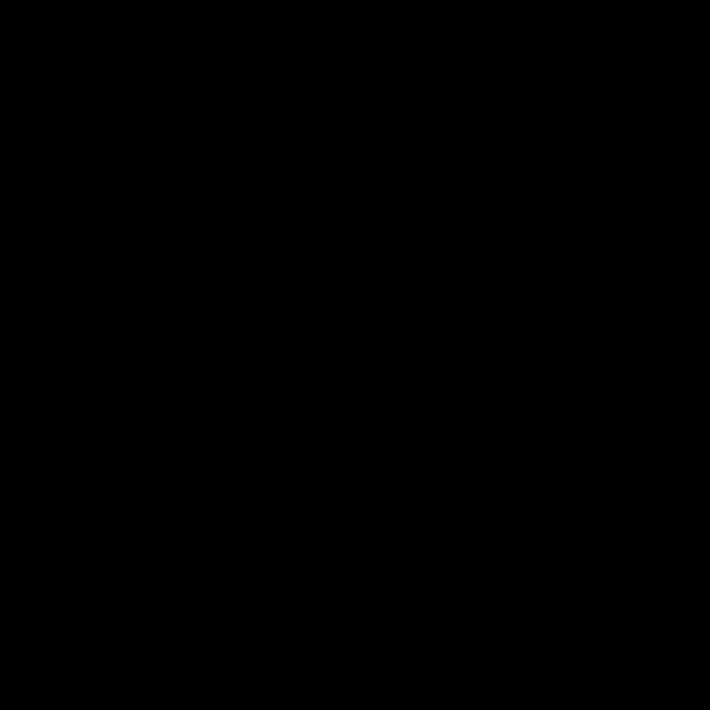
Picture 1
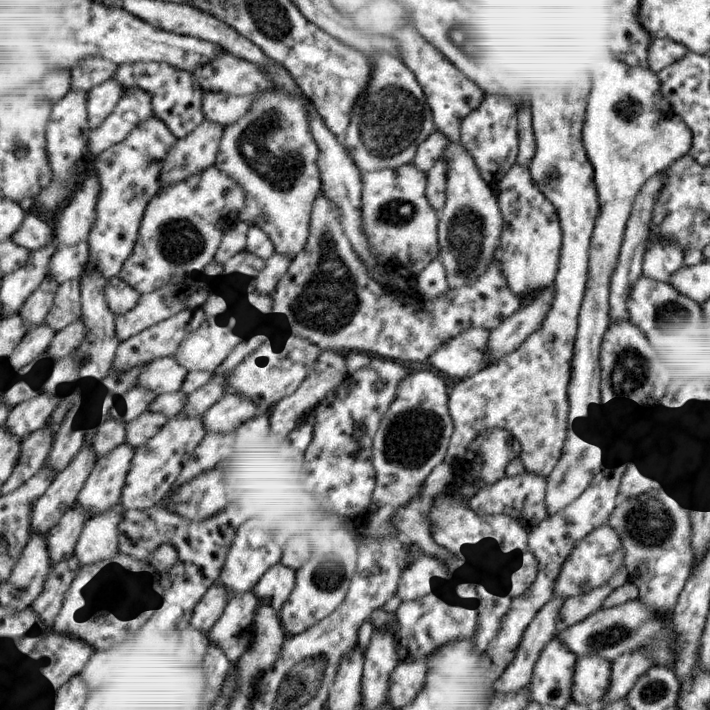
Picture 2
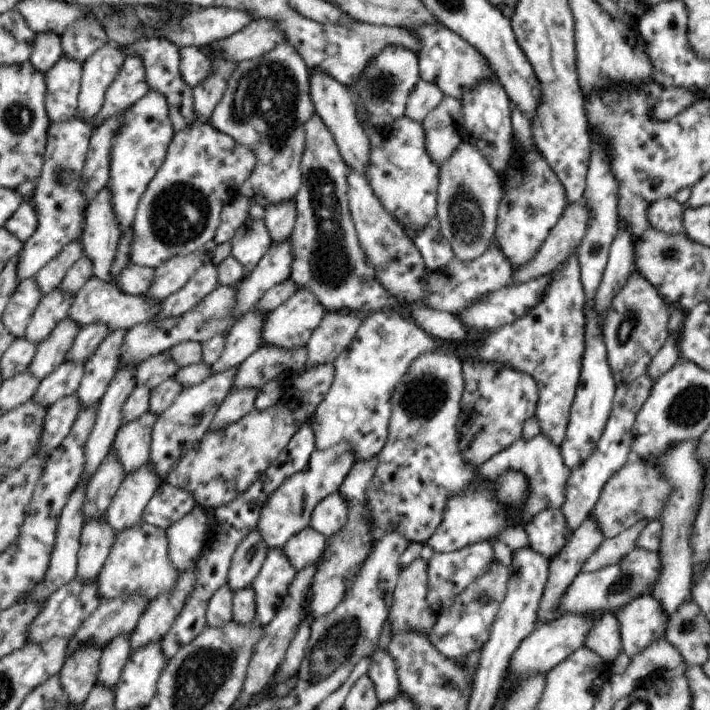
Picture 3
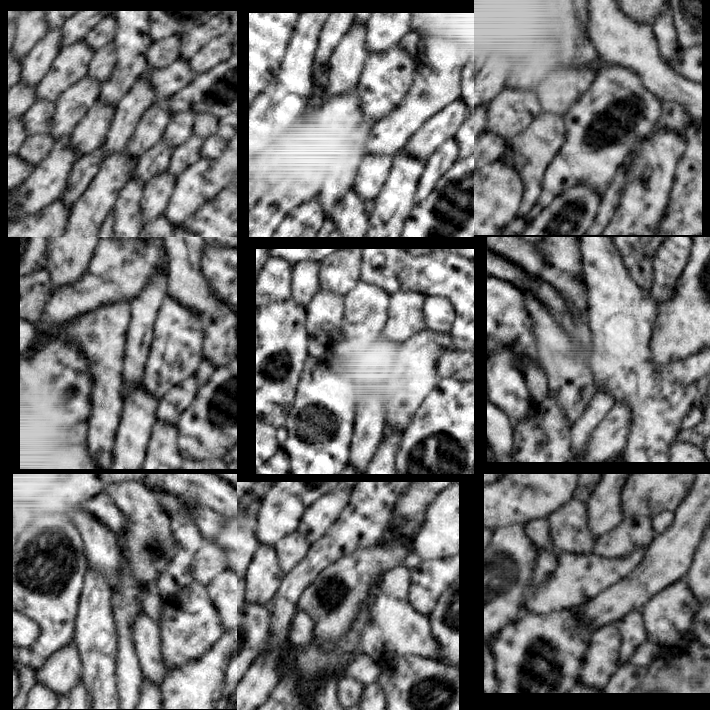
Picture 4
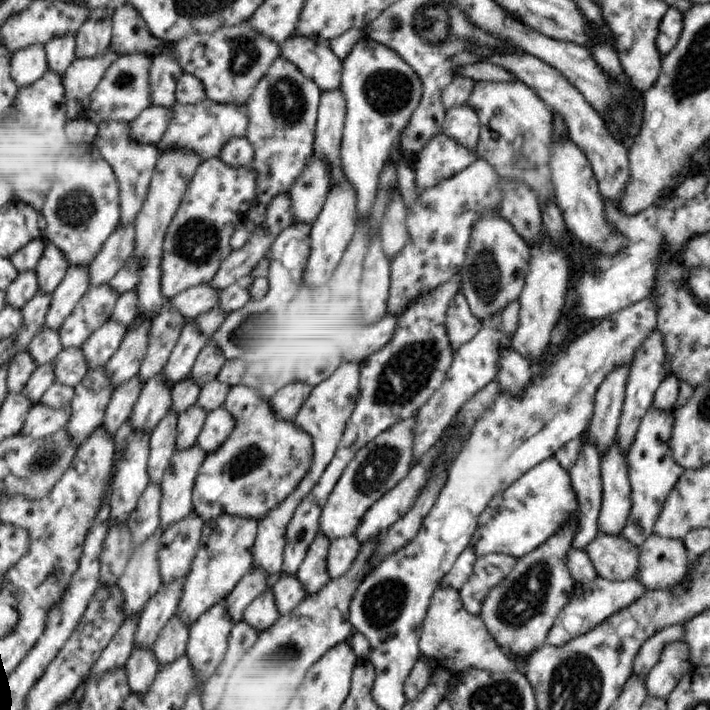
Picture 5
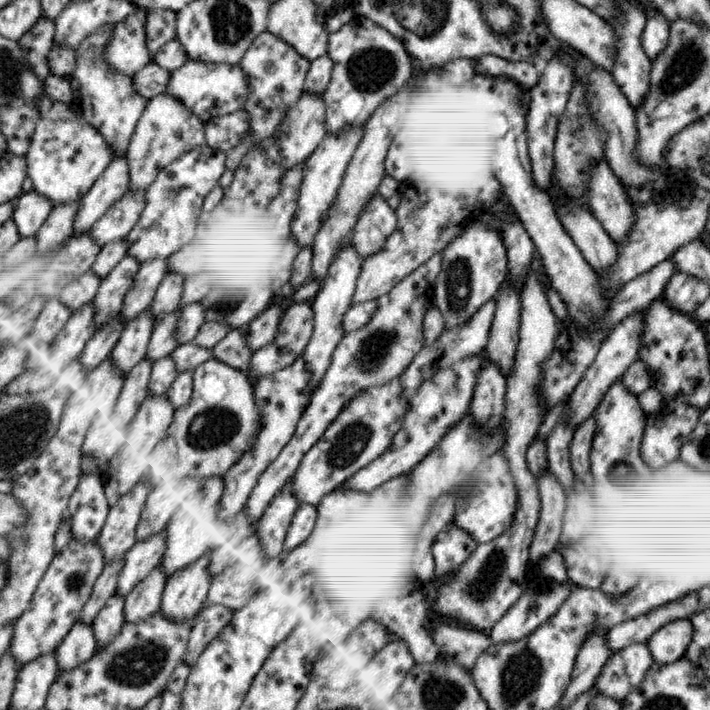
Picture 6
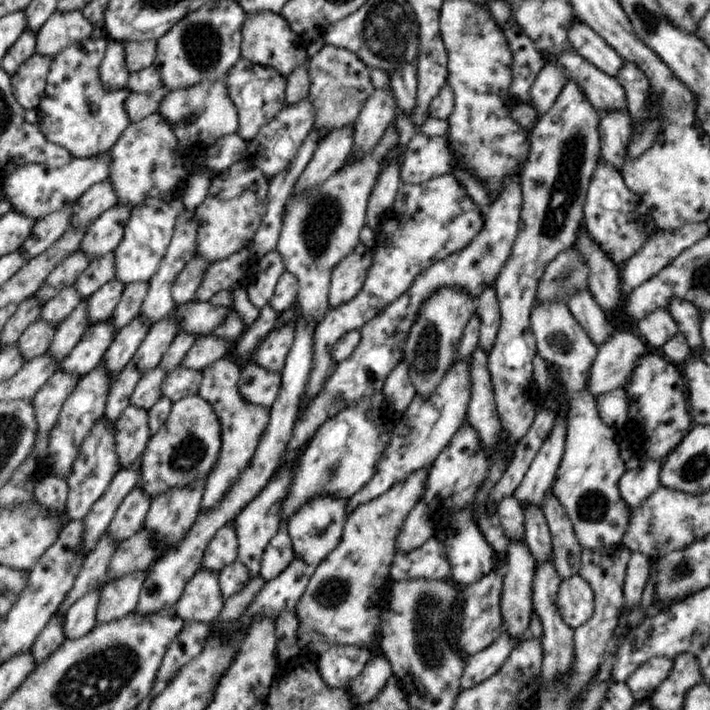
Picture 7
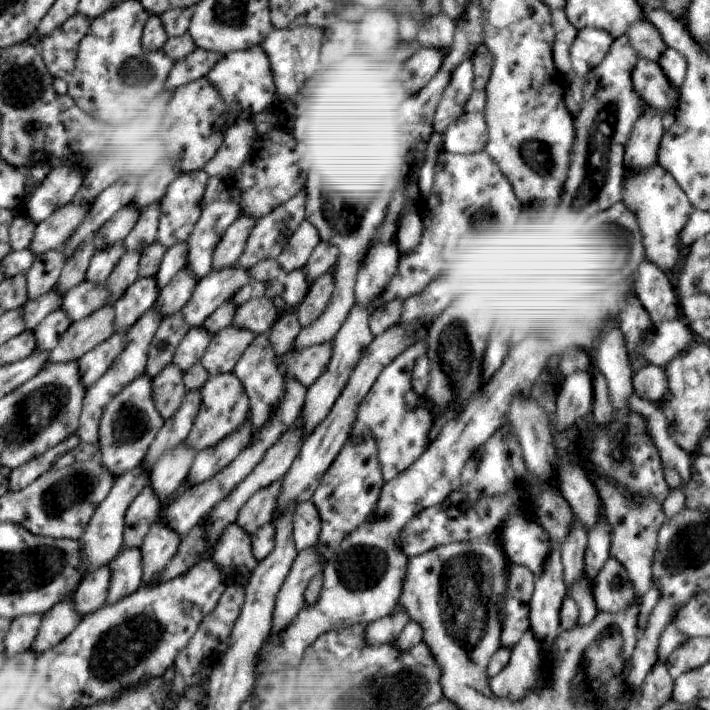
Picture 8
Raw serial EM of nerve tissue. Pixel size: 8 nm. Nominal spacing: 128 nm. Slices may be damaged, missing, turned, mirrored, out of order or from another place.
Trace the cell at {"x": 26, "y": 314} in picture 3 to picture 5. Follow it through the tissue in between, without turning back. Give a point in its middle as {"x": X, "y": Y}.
{"x": 75, "y": 286}

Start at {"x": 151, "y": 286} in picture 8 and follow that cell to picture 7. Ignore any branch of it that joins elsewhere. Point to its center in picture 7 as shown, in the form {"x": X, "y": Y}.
{"x": 89, "y": 355}

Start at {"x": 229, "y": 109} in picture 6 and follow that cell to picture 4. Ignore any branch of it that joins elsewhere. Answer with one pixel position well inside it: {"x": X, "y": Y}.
{"x": 414, "y": 376}

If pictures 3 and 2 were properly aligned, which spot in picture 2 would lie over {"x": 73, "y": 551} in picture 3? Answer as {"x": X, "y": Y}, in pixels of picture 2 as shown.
{"x": 49, "y": 565}

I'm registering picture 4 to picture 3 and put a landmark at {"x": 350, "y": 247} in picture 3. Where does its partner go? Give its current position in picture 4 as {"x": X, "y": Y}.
{"x": 579, "y": 8}

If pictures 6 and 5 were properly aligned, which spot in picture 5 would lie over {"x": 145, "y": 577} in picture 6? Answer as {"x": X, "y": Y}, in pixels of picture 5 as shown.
{"x": 178, "y": 598}

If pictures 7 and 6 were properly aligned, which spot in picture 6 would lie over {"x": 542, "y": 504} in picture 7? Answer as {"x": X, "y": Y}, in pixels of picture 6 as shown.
{"x": 569, "y": 473}

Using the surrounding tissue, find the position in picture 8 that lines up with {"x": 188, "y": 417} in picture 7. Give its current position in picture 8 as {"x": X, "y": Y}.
{"x": 220, "y": 391}

